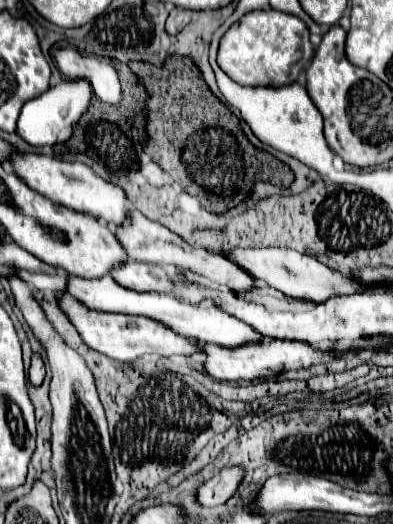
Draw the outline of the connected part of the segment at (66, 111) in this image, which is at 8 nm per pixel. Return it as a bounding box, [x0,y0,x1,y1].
[18,80,92,146]

